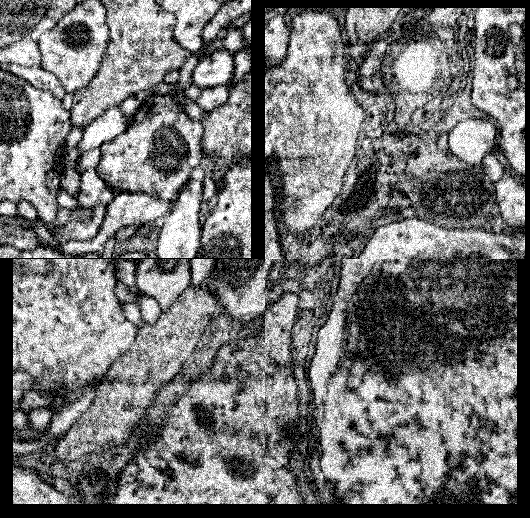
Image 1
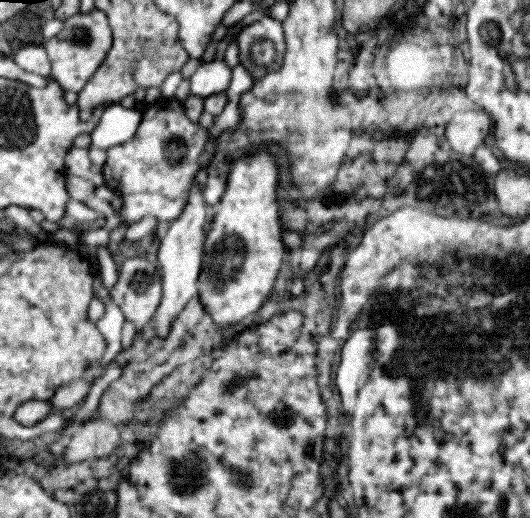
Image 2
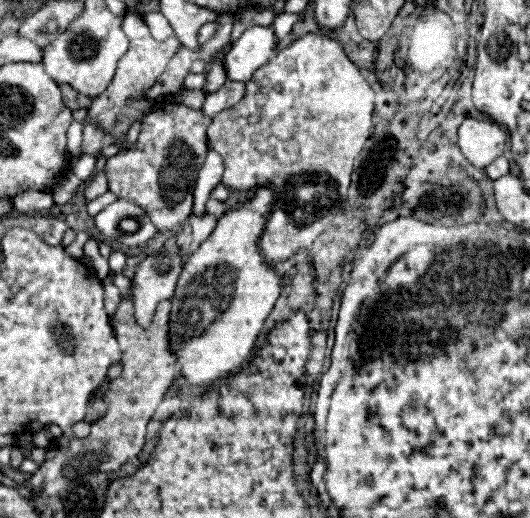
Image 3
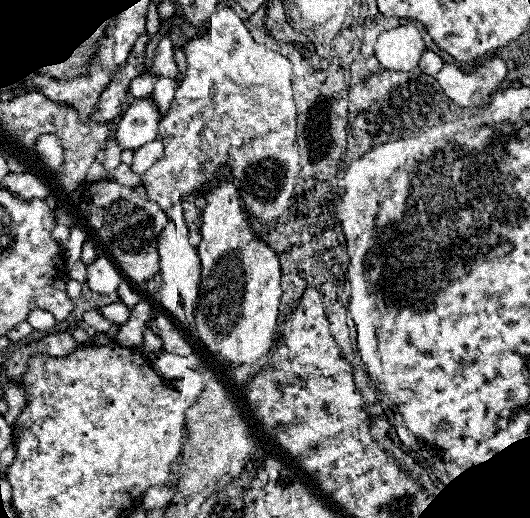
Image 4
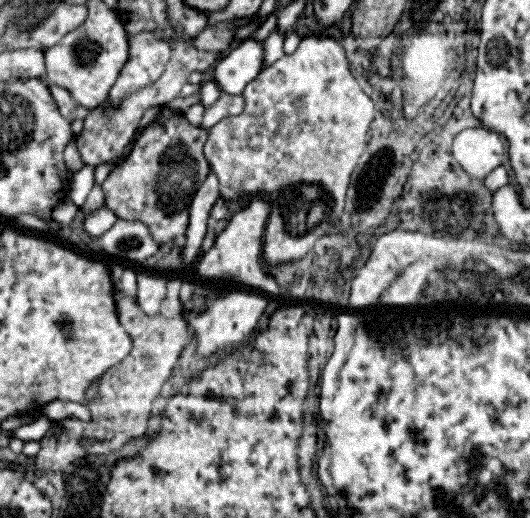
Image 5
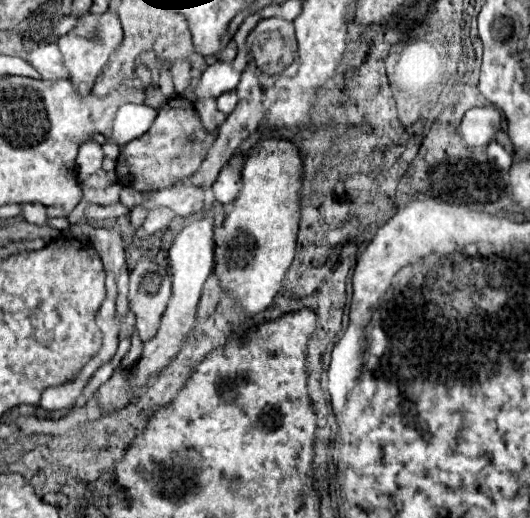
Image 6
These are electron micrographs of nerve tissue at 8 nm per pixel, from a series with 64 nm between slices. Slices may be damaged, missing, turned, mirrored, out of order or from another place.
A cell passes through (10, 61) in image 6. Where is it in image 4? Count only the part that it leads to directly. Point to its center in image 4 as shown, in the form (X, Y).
(26, 184)

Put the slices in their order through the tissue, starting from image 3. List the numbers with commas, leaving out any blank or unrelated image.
3, 5, 4, 1, 2, 6

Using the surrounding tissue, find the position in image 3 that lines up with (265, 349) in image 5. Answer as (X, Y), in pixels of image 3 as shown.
(262, 365)

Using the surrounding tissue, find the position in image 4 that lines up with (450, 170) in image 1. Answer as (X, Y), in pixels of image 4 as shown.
(391, 81)

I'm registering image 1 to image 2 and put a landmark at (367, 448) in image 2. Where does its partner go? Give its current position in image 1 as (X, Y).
(341, 437)

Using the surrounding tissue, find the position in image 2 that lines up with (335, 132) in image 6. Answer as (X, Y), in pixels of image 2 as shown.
(323, 135)

